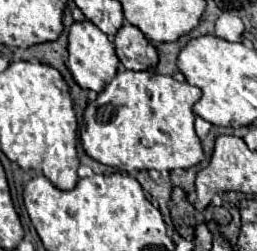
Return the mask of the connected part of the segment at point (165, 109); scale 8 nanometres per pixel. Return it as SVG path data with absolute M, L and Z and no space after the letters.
M119 72L83 114L83 150L97 162L135 174L137 170L191 168L203 160L201 140L193 128L193 104L201 90L155 72Z

